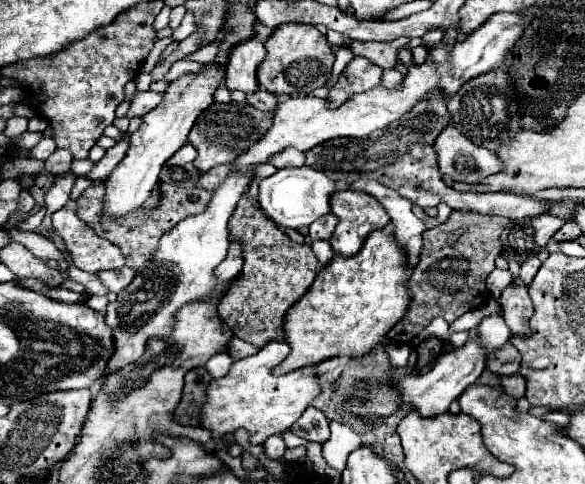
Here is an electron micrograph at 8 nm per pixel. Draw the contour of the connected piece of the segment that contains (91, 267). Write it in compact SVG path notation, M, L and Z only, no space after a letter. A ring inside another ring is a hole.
M67 202L61 210L53 216L53 228L65 240L67 250L77 268L85 272L99 272L99 270L119 270L125 266L125 256L121 254L119 246L113 242L99 238L79 216L77 204Z

